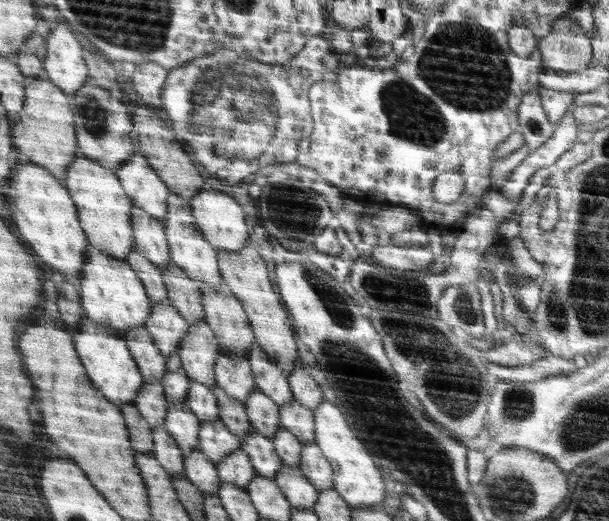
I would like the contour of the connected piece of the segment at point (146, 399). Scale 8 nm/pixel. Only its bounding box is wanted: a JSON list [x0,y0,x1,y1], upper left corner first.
[134,379,168,428]

